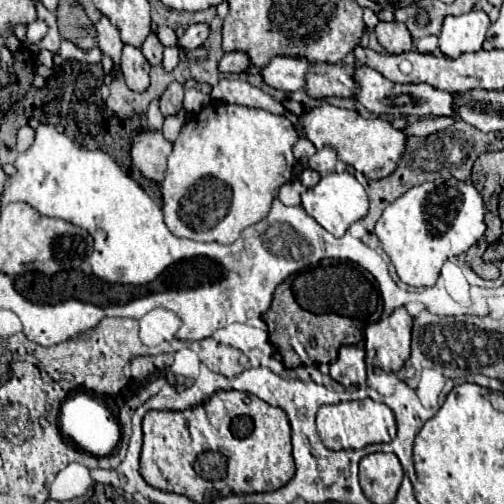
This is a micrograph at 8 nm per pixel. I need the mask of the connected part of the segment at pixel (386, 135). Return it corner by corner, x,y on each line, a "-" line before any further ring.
322,104
316,108
306,110
298,118
304,136
320,150
324,146
330,146
336,150
338,158
350,166
354,166
358,172
362,172
366,178
386,178
396,168
400,154
404,152
406,136
402,130
392,128
388,120
382,118
364,118
356,110
344,110
330,104

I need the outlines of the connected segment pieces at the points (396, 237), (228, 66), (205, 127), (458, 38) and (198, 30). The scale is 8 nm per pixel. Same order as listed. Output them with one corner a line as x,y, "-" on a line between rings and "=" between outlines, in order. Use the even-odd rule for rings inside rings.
456,178
432,180
410,188
386,206
376,222
382,250
390,256
400,280
408,286
434,286
442,264
476,244
484,236
484,230
484,202
478,190
=
233,52
224,53
223,58
220,60
218,69
222,73
240,74
244,70
248,70
250,66
250,58
246,52
=
210,104
202,112
190,116
190,120
182,128
178,140
174,142
172,154
168,156
168,170
166,170
166,178
162,182
162,202
164,202
162,210
164,210
164,222
170,228
170,232
180,236
180,238
190,238
190,240
200,240
200,242
232,244
244,228
248,228
248,226
252,226
252,224
256,224
256,222
260,222
268,216
268,210
270,210
270,204
274,200
276,190
288,180
286,176
282,176
282,172
288,172
290,166
296,164
296,158
292,156
292,146
296,142
298,142
296,128
292,126
292,122
286,116
276,116
276,114
260,110
260,108
246,108
246,106
236,106
236,104
=
470,10
462,16
446,16
440,32
440,50
448,58
482,48
490,18
484,10
=
192,24
186,28
184,36
178,38
178,46
182,50
196,50
202,46
204,38
208,38
208,24

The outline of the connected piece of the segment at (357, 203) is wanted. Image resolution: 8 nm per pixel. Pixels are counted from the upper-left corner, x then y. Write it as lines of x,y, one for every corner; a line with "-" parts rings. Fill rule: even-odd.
332,172
302,194
302,206
322,228
326,228
334,236
342,236
352,222
366,216
368,194
350,172

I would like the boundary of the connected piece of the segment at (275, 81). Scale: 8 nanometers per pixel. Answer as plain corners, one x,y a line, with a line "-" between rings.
276,56
262,70
264,82
276,90
296,92
306,88
306,74
312,68
312,62
304,56

